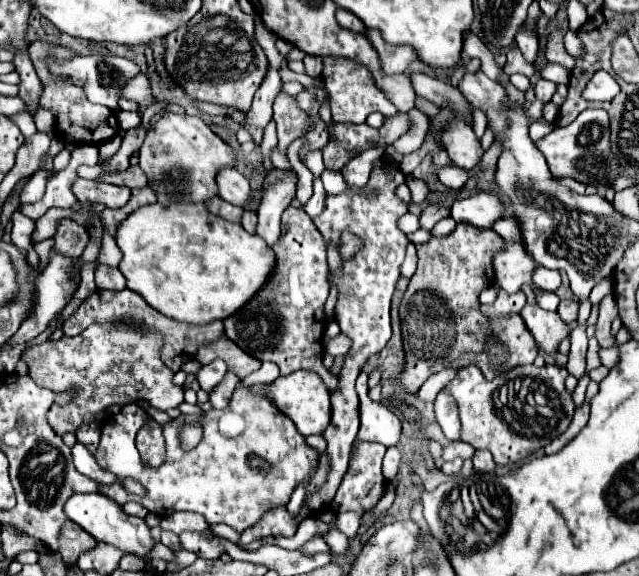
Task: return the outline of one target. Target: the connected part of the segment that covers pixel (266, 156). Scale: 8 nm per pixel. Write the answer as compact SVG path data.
M273 119L271 120L271 122L269 122L268 127L272 129L274 128L274 133L264 133L263 140L260 143L259 148L263 158L263 165L269 172L274 168L270 159L271 150L277 145L278 139L276 132L276 123Z

